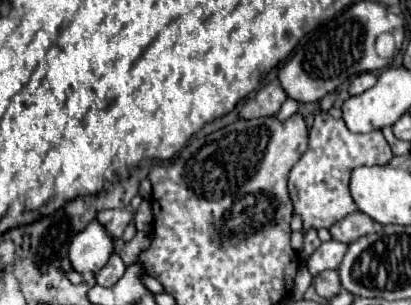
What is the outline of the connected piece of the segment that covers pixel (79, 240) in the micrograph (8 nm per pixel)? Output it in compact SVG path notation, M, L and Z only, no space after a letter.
M95 220L77 232L69 244L69 262L75 272L99 272L115 252L115 242Z

